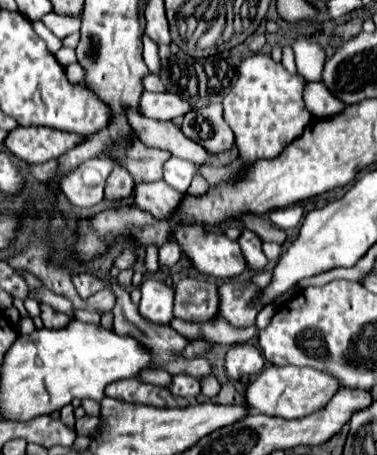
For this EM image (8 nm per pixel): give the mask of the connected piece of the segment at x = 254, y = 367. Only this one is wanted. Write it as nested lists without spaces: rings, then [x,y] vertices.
[[[235,344],[225,356],[225,370],[233,380],[261,372],[263,364],[263,354],[253,344]]]

